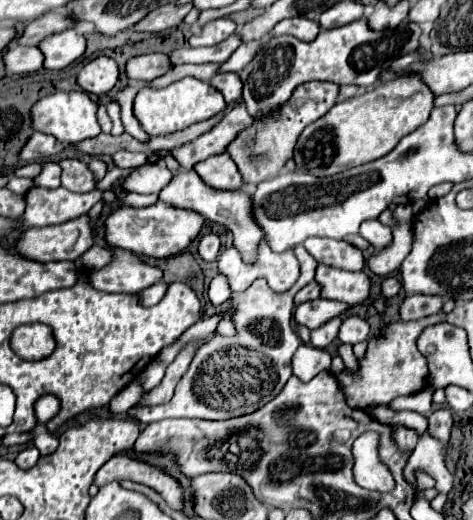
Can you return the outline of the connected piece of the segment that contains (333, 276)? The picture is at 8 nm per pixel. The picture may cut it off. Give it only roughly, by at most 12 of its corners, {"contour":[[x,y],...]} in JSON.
{"contour":[[318,265],[322,299],[358,305],[370,295],[366,273]]}

